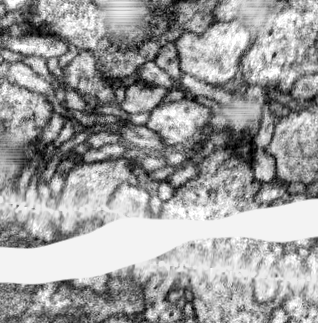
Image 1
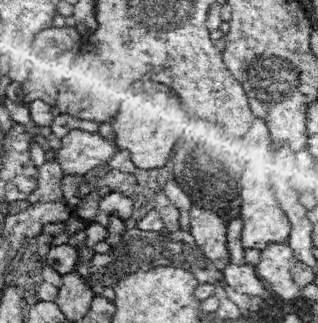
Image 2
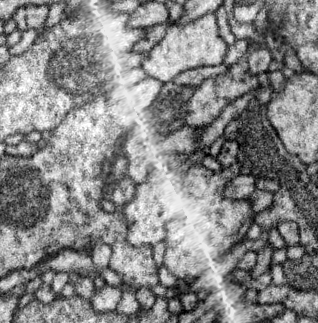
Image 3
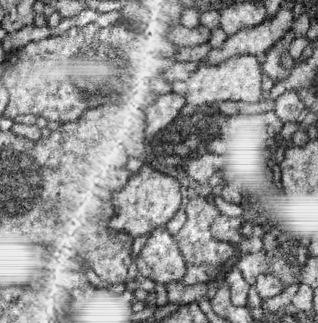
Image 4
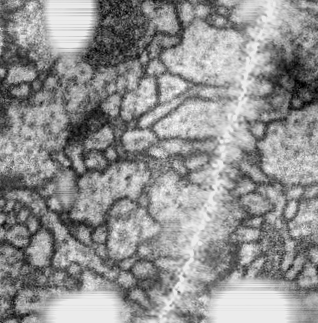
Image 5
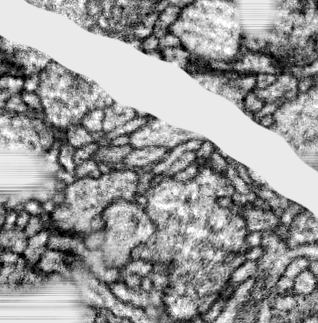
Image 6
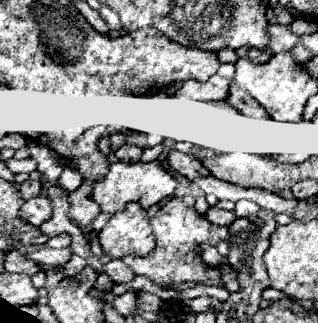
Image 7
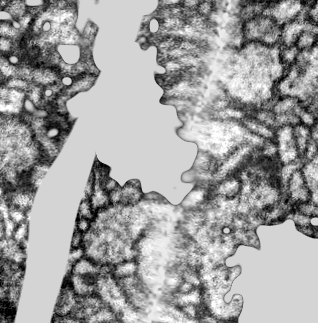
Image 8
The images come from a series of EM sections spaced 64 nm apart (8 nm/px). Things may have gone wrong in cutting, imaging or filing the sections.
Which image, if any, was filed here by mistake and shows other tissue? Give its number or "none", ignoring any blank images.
none

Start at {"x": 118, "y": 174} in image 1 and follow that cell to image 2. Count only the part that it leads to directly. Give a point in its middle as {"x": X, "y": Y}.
{"x": 149, "y": 138}

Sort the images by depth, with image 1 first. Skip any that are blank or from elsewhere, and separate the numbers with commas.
1, 8, 6, 5, 7, 3, 4, 2

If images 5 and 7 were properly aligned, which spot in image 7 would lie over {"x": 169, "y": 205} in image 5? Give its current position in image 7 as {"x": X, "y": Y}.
{"x": 171, "y": 225}

